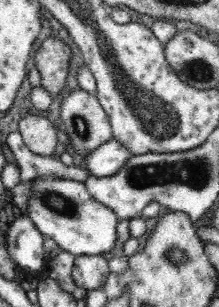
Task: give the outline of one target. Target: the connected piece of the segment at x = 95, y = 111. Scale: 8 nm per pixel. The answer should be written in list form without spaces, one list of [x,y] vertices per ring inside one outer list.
[[[81,87],[61,100],[60,119],[70,137],[73,152],[85,158],[103,142],[113,140],[111,125],[96,95]]]

